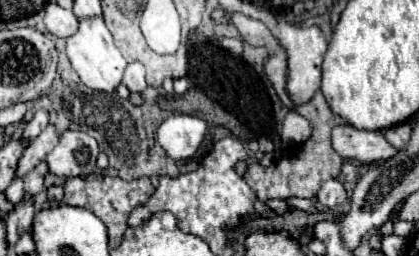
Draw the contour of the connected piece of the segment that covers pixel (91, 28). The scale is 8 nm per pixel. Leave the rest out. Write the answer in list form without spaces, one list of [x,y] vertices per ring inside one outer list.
[[[97,16],[97,18],[79,18],[77,32],[73,36],[69,36],[65,42],[67,42],[65,54],[67,54],[73,70],[83,80],[83,84],[87,84],[93,90],[113,94],[117,90],[117,86],[121,84],[123,70],[125,70],[127,62],[123,58],[123,54],[117,50],[103,18],[101,16]]]

